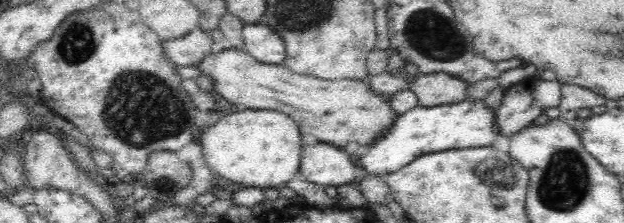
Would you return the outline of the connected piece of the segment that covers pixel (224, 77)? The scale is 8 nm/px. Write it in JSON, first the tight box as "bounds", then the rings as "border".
{"bounds":[195,47,398,149],"border":[[[230,47],[207,53],[195,67],[199,76],[209,76],[213,80],[213,92],[229,103],[287,114],[301,133],[313,135],[319,142],[331,143],[341,149],[347,141],[369,146],[392,127],[398,116],[392,111],[388,97],[372,93],[366,81],[327,81],[297,75],[280,65],[256,61],[243,49]]]}

